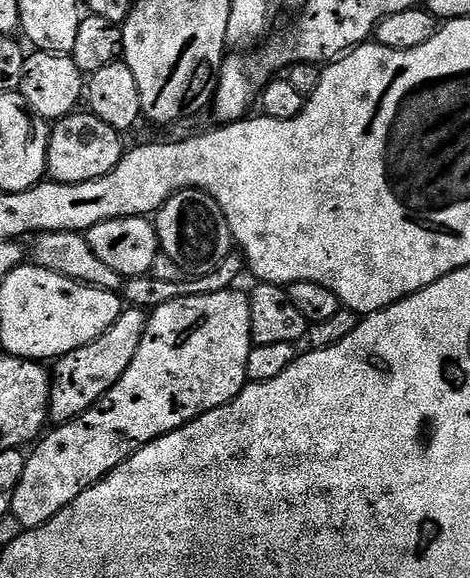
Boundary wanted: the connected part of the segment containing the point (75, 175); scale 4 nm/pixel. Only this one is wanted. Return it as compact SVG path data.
M89 113L66 115L49 128L48 134L46 169L56 183L83 183L104 177L124 154L123 136L112 125L104 125L100 117Z

